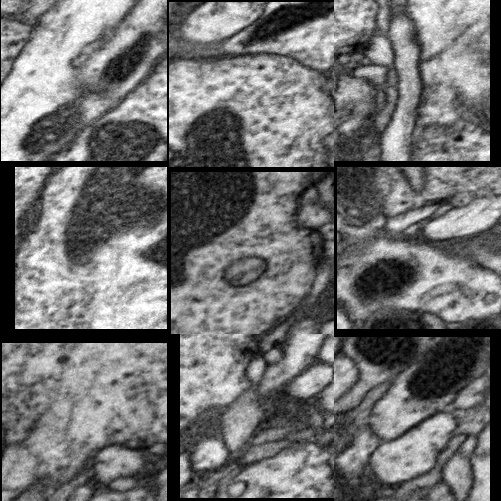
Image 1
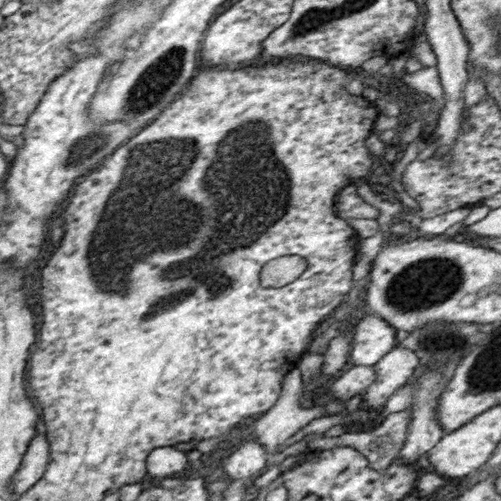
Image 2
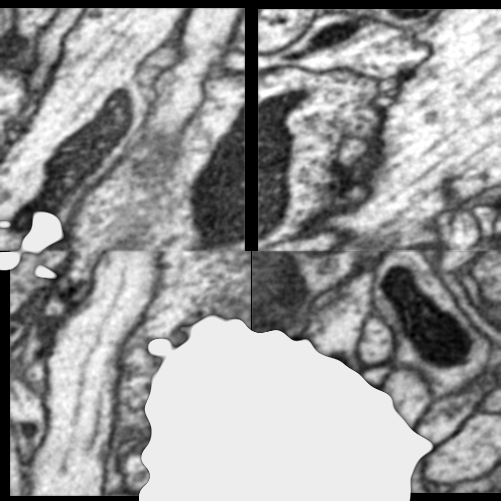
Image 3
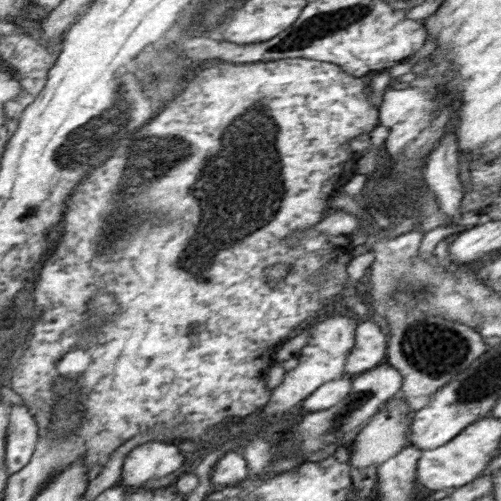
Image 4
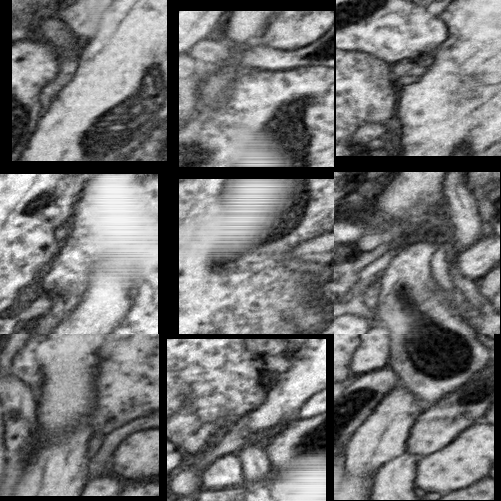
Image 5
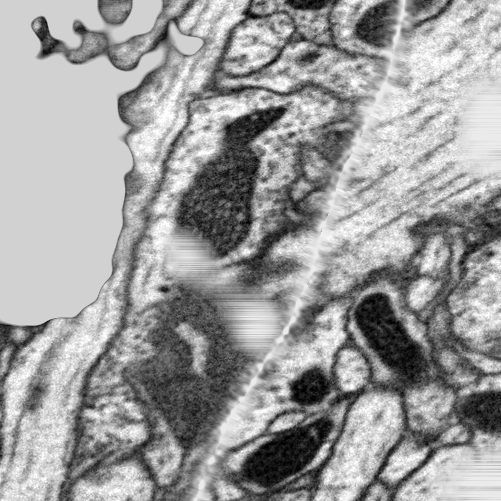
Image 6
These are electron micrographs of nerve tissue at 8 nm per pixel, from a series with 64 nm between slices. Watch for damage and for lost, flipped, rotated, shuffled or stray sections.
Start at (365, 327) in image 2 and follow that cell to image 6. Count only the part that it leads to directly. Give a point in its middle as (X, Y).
(352, 373)

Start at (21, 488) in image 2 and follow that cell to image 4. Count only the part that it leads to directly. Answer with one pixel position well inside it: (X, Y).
(24, 429)

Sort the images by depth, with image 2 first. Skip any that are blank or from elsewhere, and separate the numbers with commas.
2, 1, 4, 5, 3, 6

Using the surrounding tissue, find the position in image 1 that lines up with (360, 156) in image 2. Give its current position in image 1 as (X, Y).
(325, 156)

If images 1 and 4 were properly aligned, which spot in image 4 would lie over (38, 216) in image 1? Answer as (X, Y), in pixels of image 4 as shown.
(58, 226)

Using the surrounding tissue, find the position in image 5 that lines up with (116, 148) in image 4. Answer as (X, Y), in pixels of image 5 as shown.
(145, 132)

